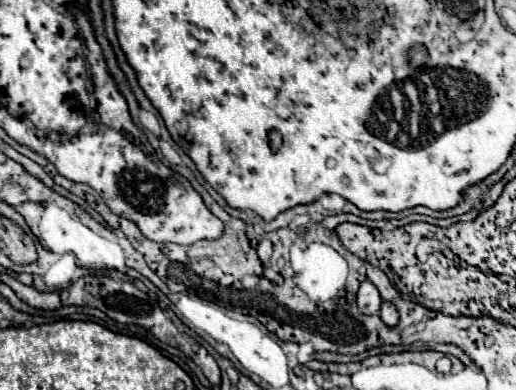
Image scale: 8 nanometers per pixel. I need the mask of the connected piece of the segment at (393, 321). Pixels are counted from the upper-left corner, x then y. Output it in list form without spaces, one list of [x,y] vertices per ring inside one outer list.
[[[382,302],[380,308],[380,318],[386,326],[396,326],[398,324],[398,310],[390,302]]]

